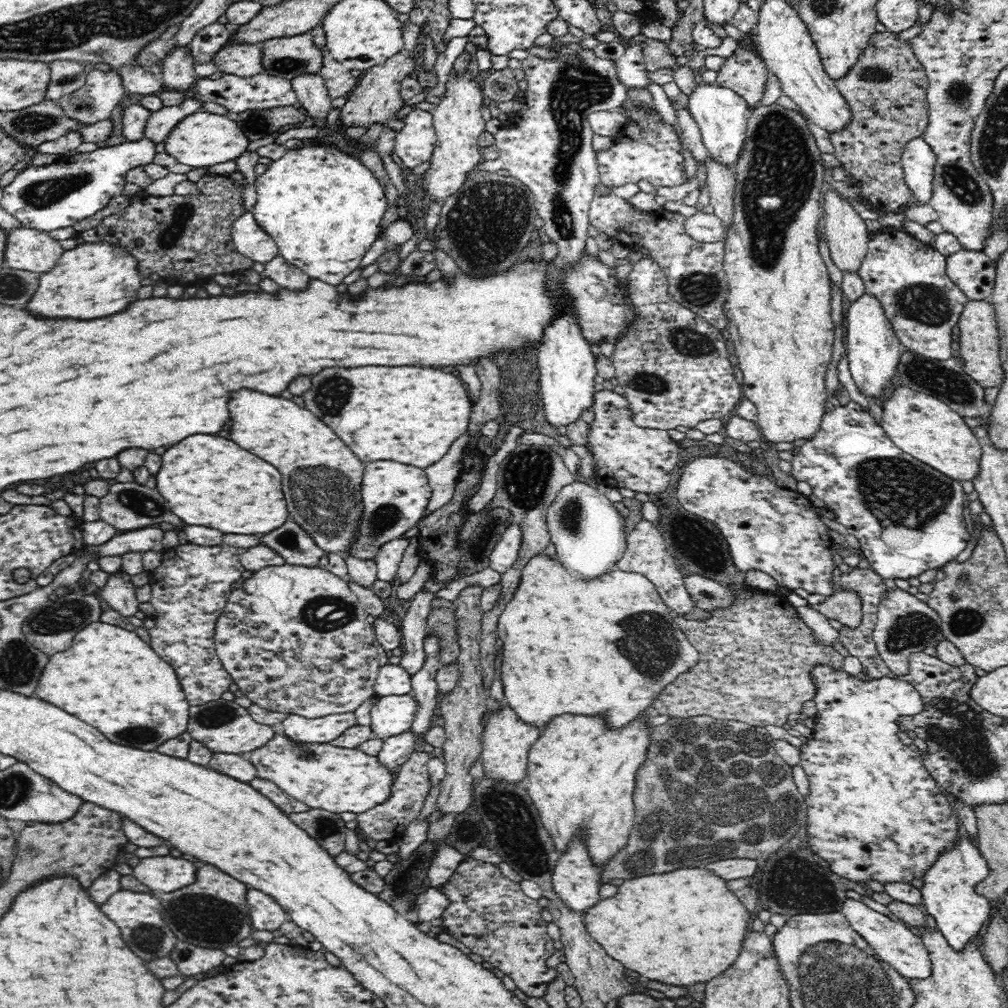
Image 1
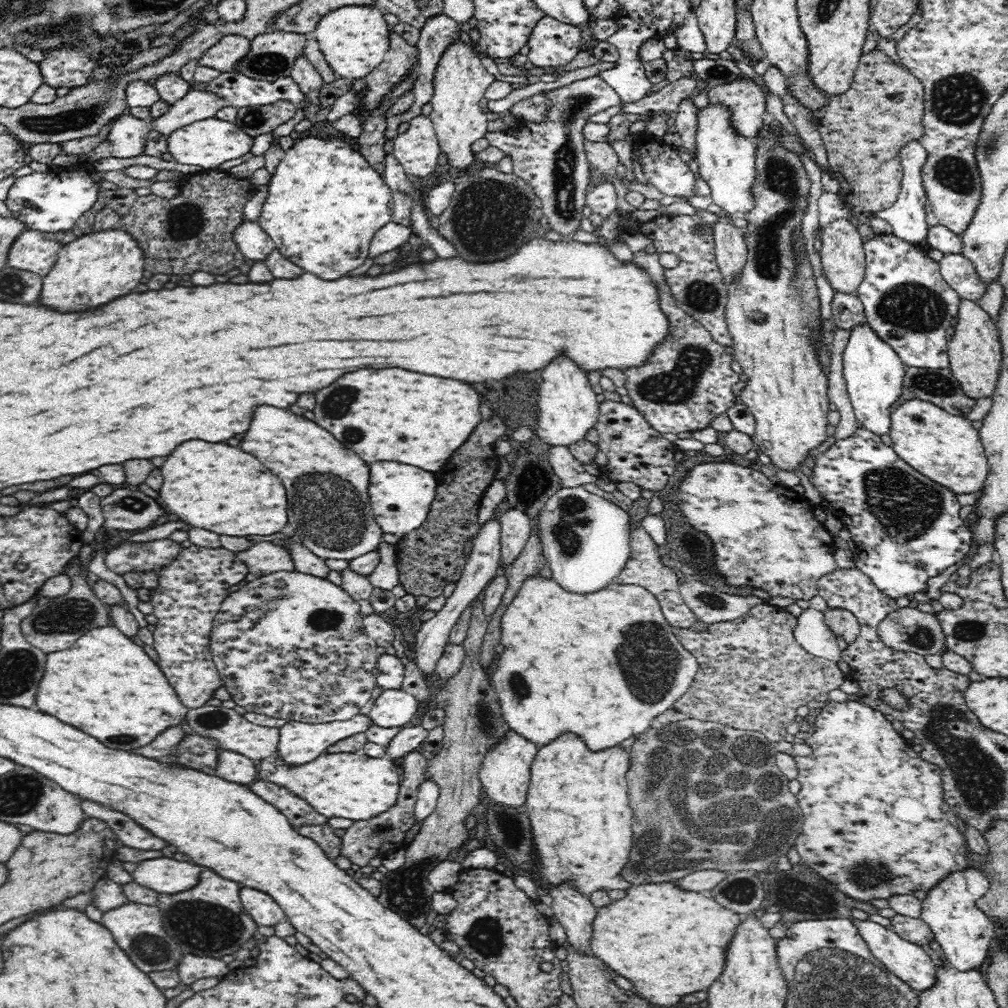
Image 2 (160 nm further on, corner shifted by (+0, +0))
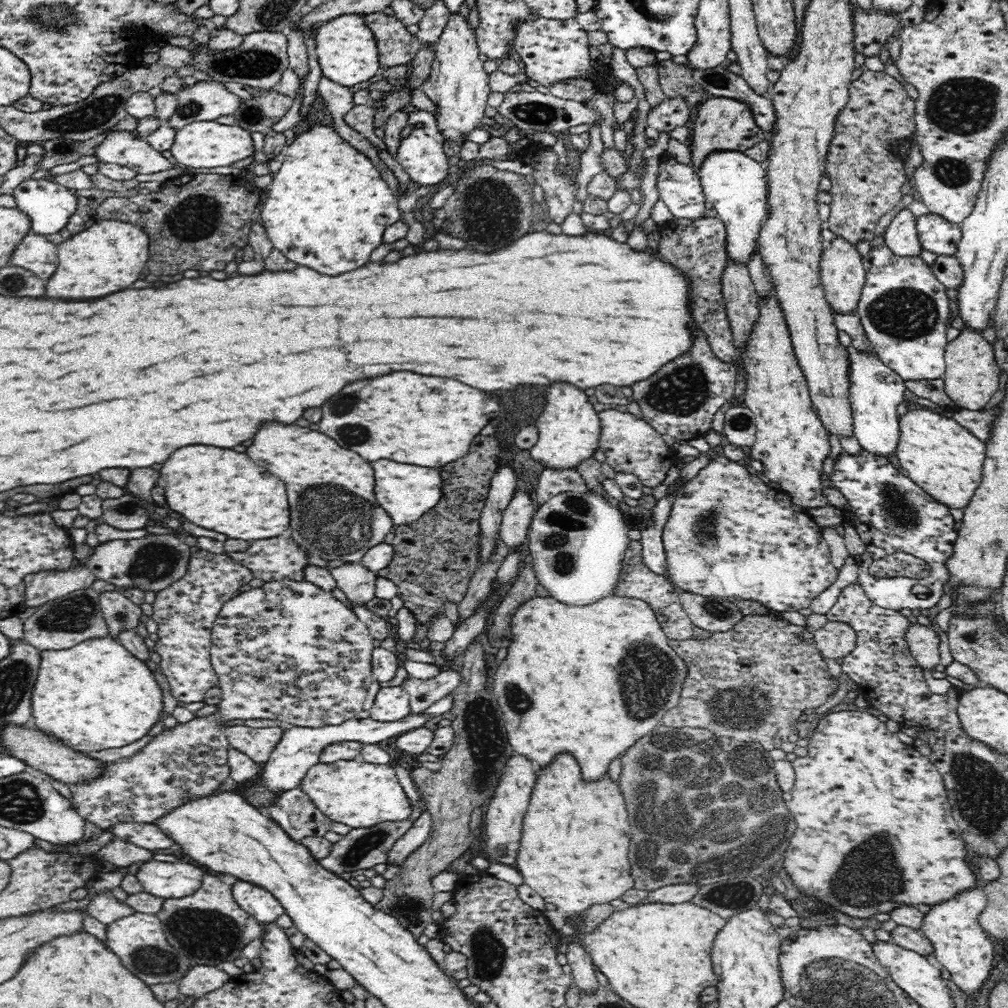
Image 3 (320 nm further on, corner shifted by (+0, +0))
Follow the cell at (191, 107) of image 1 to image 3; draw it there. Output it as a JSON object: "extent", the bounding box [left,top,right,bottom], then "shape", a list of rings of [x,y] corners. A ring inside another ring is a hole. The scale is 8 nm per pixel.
{"extent":[169,80,243,130],"shape":[[[193,80],[175,95],[177,107],[169,125],[176,130],[200,121],[233,115],[243,100],[226,85],[216,81]]]}

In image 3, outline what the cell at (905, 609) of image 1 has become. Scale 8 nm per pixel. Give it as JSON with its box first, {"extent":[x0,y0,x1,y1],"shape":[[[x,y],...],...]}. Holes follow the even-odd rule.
{"extent":[905,625,940,671],"shape":[[[910,625],[905,637],[912,658],[922,670],[933,671],[940,668],[940,637],[932,627]]]}

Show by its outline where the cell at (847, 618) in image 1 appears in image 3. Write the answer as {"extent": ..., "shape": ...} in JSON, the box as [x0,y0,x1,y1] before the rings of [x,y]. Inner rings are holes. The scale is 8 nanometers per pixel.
{"extent":[812,621,856,662],"shape":[[[828,621],[812,633],[816,648],[826,662],[840,661],[854,650],[856,633],[846,623]]]}

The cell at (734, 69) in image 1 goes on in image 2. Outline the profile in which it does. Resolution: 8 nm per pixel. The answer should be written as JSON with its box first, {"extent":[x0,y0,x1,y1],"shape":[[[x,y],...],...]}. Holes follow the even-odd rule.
{"extent":[708,78,766,141],"shape":[[[750,78],[709,88],[708,103],[722,105],[730,111],[730,127],[753,141],[764,129],[762,114],[766,112],[766,95]]]}

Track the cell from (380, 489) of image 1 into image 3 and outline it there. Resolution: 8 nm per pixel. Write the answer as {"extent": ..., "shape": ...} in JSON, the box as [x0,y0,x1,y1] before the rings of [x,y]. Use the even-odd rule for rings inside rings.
{"extent":[372,460,442,526],"shape":[[[392,460],[372,462],[376,476],[376,498],[378,504],[392,517],[395,526],[416,522],[418,518],[436,506],[442,498],[442,475],[434,468],[424,466],[410,466]]]}

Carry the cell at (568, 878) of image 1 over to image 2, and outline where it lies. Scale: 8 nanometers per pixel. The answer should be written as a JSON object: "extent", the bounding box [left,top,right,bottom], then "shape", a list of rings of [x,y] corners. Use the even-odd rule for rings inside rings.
{"extent":[545,883,597,955],"shape":[[[570,883],[552,887],[545,892],[553,898],[553,920],[563,926],[567,944],[572,946],[574,953],[592,955],[591,938],[593,920],[597,914],[596,907]]]}

